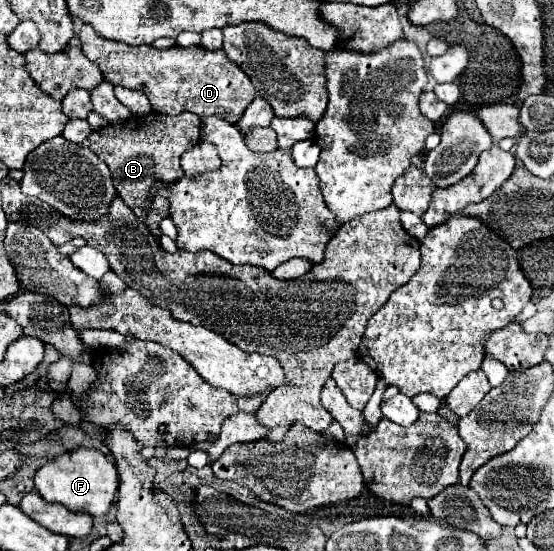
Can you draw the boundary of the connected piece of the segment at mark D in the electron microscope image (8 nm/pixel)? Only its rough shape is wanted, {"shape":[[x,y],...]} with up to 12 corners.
{"shape":[[79,32],[105,80],[153,110],[237,124],[257,96],[223,50]]}

